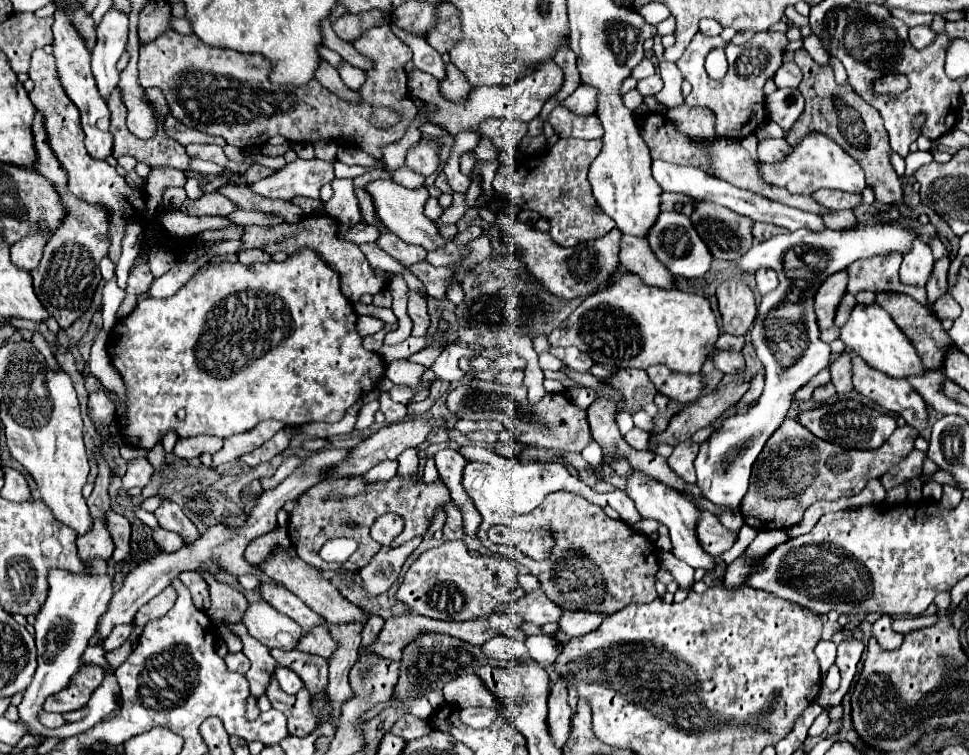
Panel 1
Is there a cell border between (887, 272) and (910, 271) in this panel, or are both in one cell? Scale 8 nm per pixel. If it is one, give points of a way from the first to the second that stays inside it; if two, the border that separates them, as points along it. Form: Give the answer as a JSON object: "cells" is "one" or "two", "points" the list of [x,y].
{"cells":"two","points":[[902,255],[902,264],[900,265],[899,270],[900,281],[904,285],[926,287]]}

